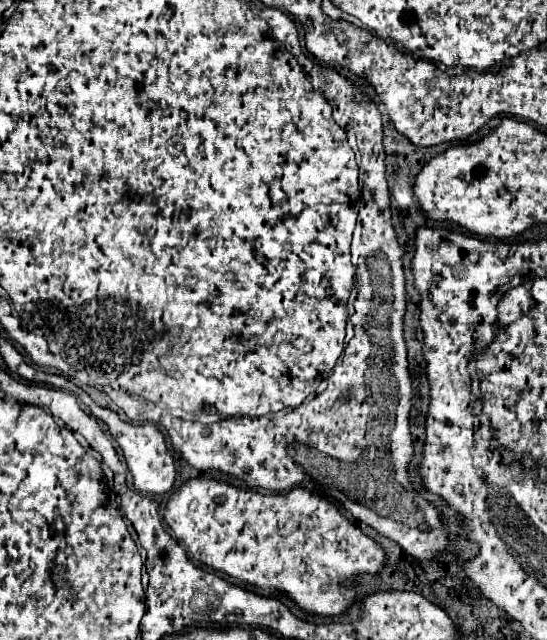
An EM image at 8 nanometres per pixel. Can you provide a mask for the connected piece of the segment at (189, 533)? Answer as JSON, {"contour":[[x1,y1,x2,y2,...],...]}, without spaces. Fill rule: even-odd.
{"contour":[[193,478,169,498,163,519,193,562,207,564,245,584,257,586,261,592,285,592,303,610,325,618,341,616,355,598,351,586,343,582,349,582,355,574,381,572,385,562,383,550,349,522,333,502,301,486,287,494,259,494,213,478]]}

